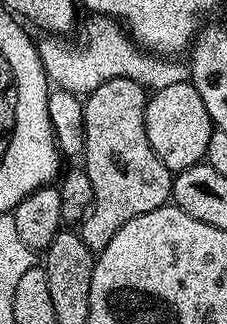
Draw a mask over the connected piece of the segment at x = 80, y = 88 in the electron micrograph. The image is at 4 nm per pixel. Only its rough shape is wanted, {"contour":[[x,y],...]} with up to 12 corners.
{"contour":[[118,22],[91,43],[38,40],[55,87],[86,97],[114,79],[152,92],[188,82],[186,62],[140,47]]}

